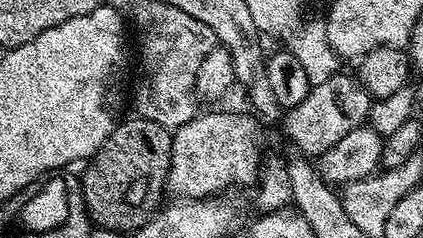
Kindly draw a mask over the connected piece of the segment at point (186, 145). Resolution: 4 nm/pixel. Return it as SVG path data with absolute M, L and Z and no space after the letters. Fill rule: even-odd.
M237 111L198 113L187 125L172 132L171 165L166 190L173 197L205 199L225 193L228 187L245 187L258 182L263 150L258 120Z

